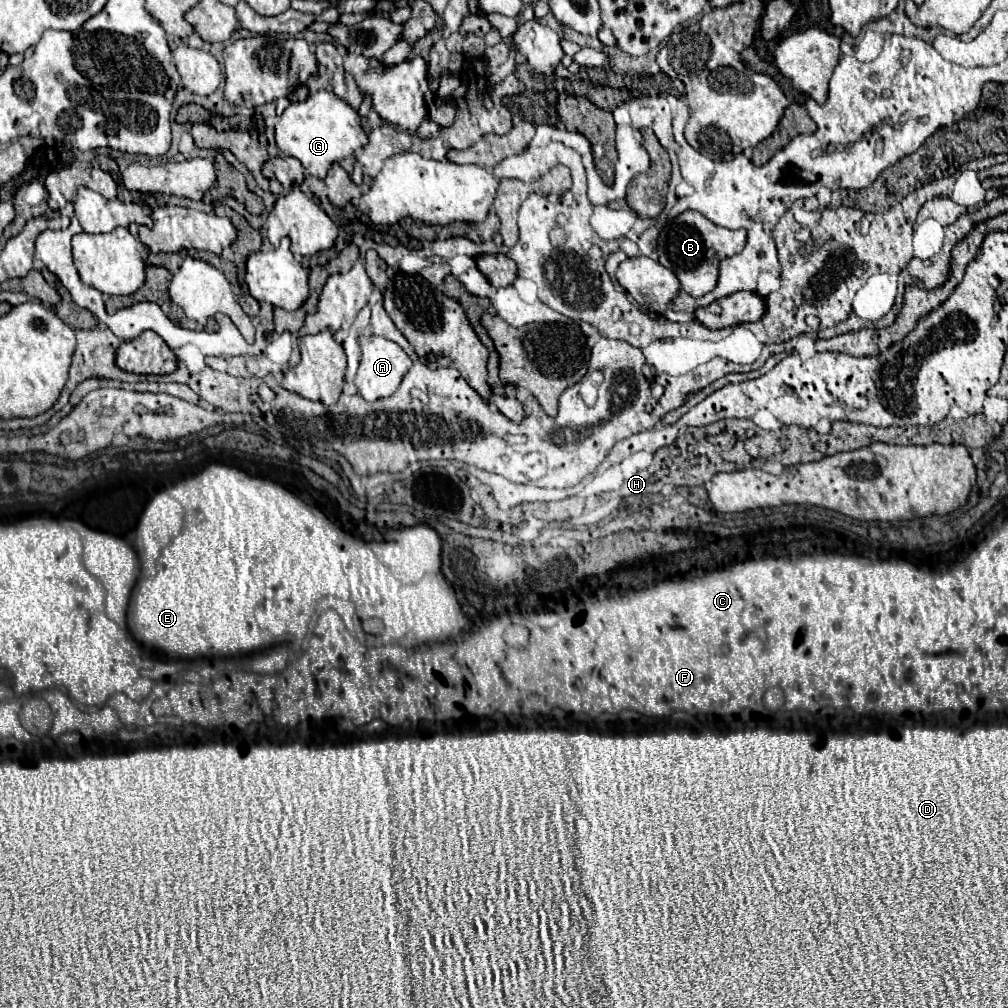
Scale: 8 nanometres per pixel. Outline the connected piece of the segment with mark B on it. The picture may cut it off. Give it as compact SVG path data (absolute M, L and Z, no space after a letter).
M686 210L662 226L656 252L658 262L676 274L676 278L682 284L682 290L686 290L690 296L704 296L716 286L720 260L742 252L744 244L746 244L746 232L742 228L728 230L716 226L696 210Z

